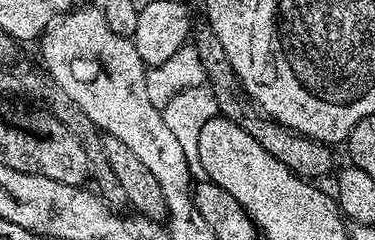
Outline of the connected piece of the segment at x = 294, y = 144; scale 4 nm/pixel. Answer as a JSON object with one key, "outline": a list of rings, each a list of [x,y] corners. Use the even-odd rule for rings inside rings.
{"outline":[[[199,20],[193,23],[192,44],[200,55],[200,61],[204,63],[206,85],[209,86],[212,96],[216,96],[216,104],[221,117],[232,120],[232,124],[244,128],[244,132],[248,132],[248,136],[252,136],[252,140],[256,140],[256,144],[264,148],[264,152],[276,156],[280,164],[284,164],[300,178],[318,180],[314,178],[322,178],[330,169],[331,171],[335,169],[334,154],[330,151],[333,149],[327,143],[305,138],[303,134],[295,134],[273,118],[266,117],[258,109],[258,105],[247,96],[246,89],[240,84],[232,68],[232,60],[228,60],[228,52],[224,52],[224,44],[220,44],[216,32],[212,32],[210,22]]]}

